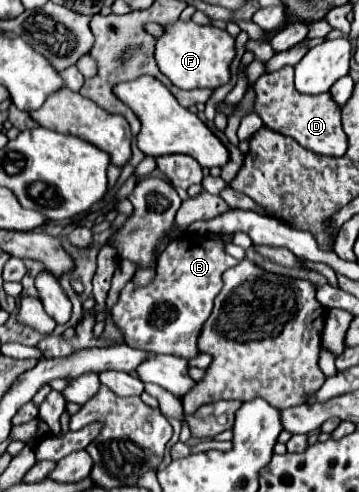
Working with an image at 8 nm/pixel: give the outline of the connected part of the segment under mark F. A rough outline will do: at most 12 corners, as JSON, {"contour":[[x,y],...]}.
{"contour":[[176,21],[156,41],[160,71],[180,89],[232,79],[236,39]]}

